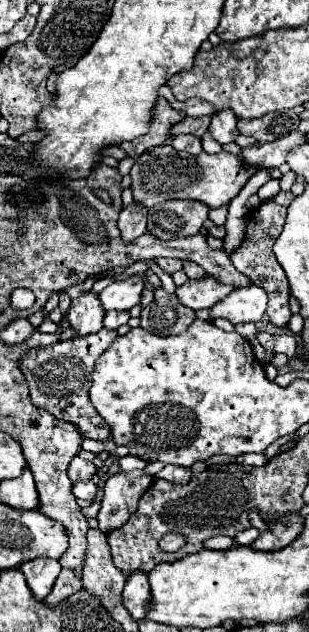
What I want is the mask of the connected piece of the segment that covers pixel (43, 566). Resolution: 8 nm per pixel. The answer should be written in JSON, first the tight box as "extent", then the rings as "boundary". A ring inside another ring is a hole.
{"extent":[21,557,61,599],"boundary":[[[39,557],[33,559],[25,565],[21,565],[21,571],[27,579],[27,585],[33,593],[35,599],[45,599],[57,579],[57,575],[61,573],[61,565],[55,559],[47,559],[47,557]]]}

